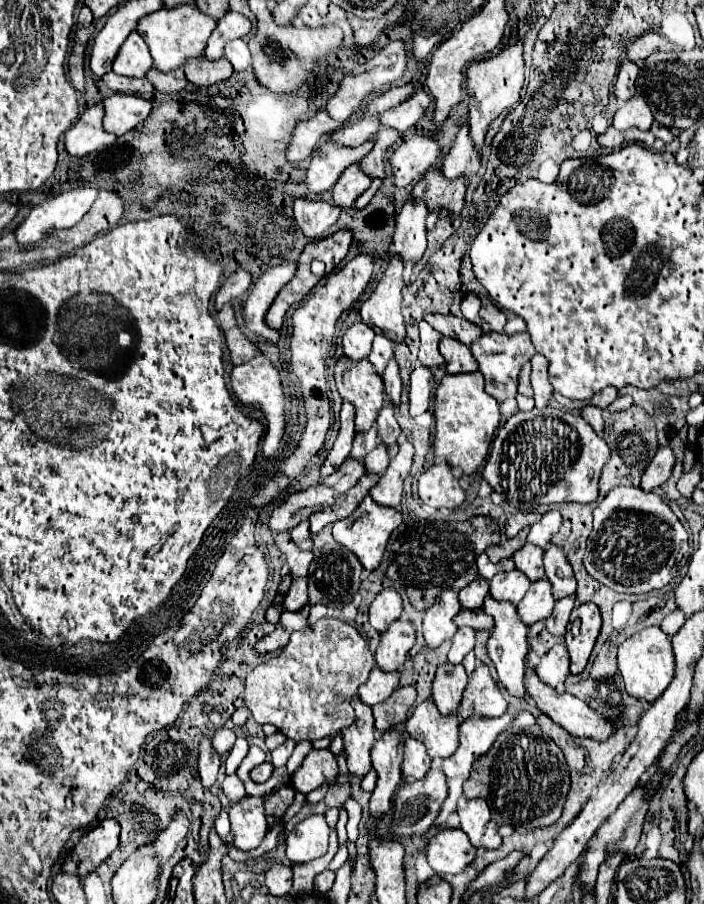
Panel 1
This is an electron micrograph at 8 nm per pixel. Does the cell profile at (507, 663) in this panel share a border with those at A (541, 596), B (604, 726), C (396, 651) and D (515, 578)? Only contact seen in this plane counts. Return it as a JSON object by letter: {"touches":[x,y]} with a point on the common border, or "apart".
{"A":{"touches":[520,618]},"B":{"touches":[523,682]},"C":"apart","D":{"touches":[502,600]}}

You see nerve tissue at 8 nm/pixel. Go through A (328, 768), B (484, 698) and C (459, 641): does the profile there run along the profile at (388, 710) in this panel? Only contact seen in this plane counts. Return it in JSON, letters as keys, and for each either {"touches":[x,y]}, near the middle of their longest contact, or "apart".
{"A":"apart","B":"apart","C":"apart"}

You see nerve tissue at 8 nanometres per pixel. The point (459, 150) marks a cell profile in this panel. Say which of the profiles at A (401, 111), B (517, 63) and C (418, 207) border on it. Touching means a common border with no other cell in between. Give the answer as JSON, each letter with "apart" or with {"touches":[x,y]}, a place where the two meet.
{"A":"apart","B":{"touches":[471,139]},"C":"apart"}

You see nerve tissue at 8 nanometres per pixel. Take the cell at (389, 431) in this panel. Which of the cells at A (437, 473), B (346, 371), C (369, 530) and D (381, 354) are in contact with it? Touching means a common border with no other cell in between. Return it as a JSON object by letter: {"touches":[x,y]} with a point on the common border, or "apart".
{"A":"apart","B":{"touches":[377,412]},"C":"apart","D":"apart"}

